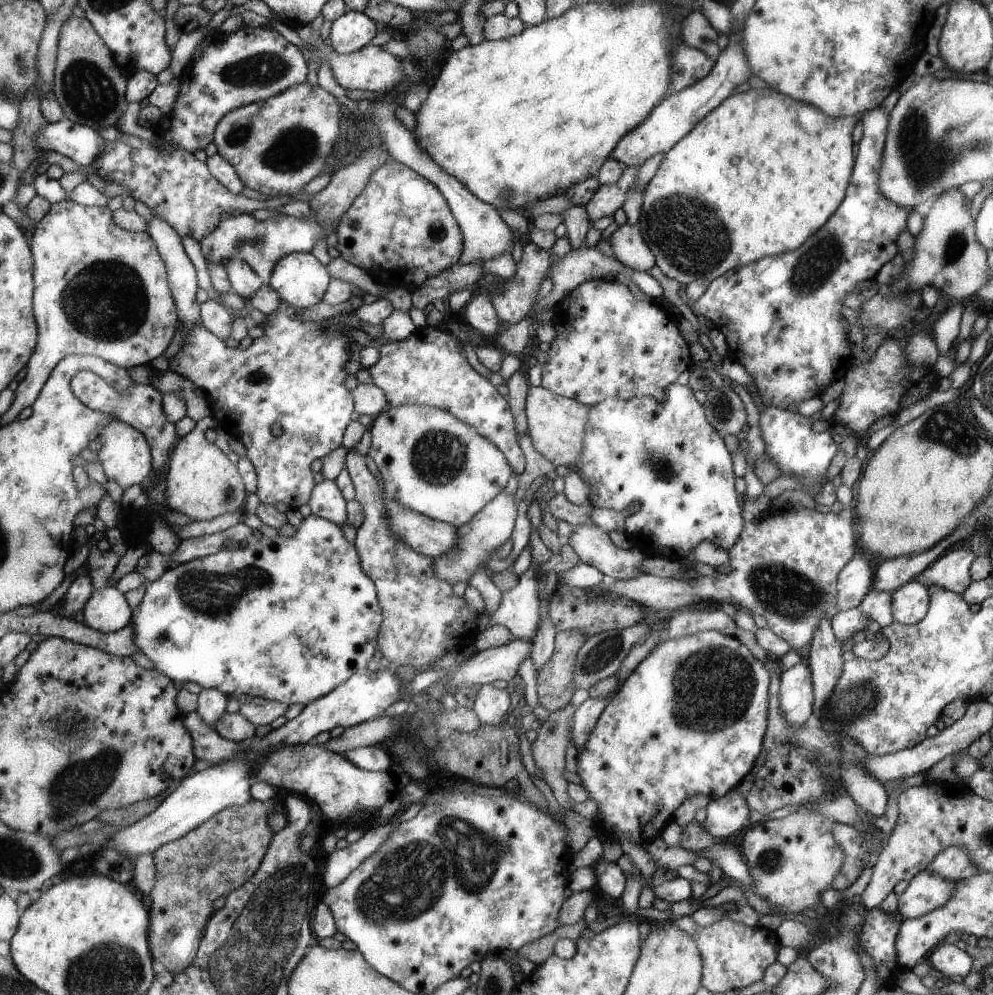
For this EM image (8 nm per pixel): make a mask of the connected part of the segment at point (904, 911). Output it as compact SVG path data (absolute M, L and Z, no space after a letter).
M928 869L921 870L916 877L909 880L908 887L898 896L899 913L904 919L915 919L943 905L955 893L956 882L941 877Z

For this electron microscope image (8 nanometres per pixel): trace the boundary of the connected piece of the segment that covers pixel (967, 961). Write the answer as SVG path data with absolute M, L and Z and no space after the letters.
M942 942L934 948L926 958L928 963L940 971L945 978L953 976L966 977L973 971L972 958L965 950L962 950L953 943Z

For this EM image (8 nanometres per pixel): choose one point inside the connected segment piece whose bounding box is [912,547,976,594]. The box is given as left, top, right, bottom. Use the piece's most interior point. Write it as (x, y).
(952, 571)

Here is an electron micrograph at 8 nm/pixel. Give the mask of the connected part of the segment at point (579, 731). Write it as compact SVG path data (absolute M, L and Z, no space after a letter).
M613 694L603 699L588 697L577 708L574 716L573 740L578 751L581 751L586 742L589 741L590 735L593 733L602 711L606 708L606 705L612 697Z

